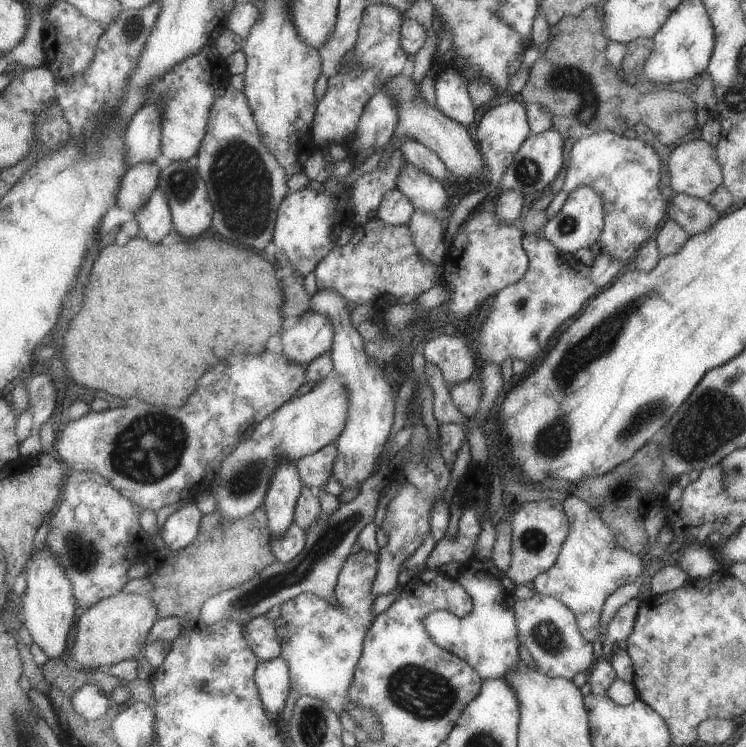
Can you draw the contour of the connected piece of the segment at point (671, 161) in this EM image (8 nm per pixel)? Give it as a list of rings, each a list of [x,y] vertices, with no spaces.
[[[701,138],[673,146],[668,156],[667,170],[675,194],[683,193],[708,201],[710,194],[722,183],[722,172],[715,149]]]

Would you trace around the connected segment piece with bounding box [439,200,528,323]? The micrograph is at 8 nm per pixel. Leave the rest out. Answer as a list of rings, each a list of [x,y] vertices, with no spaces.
[[[495,200],[480,203],[467,213],[447,246],[441,271],[442,282],[439,284],[450,292],[441,312],[465,323],[469,314],[477,310],[478,304],[499,289],[518,281],[528,265],[527,255],[521,246],[524,234],[519,225],[502,223],[496,215]]]

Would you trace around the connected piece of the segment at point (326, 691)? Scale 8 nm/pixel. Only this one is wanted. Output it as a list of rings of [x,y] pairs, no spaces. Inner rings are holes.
[[[367,549],[352,554],[345,563],[335,589],[335,603],[315,593],[303,593],[287,601],[281,608],[279,618],[275,619],[279,636],[282,638],[282,656],[290,662],[292,688],[301,695],[313,695],[328,702],[328,705],[340,714],[350,712],[356,704],[350,699],[349,691],[354,683],[355,671],[364,651],[367,631],[374,623],[373,594],[375,579],[380,571],[380,555]]]

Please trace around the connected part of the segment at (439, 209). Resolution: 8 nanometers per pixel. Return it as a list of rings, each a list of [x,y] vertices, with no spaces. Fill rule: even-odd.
[[[405,163],[396,187],[414,202],[417,209],[432,212],[434,217],[445,221],[447,194],[441,183],[428,172],[413,163]]]

